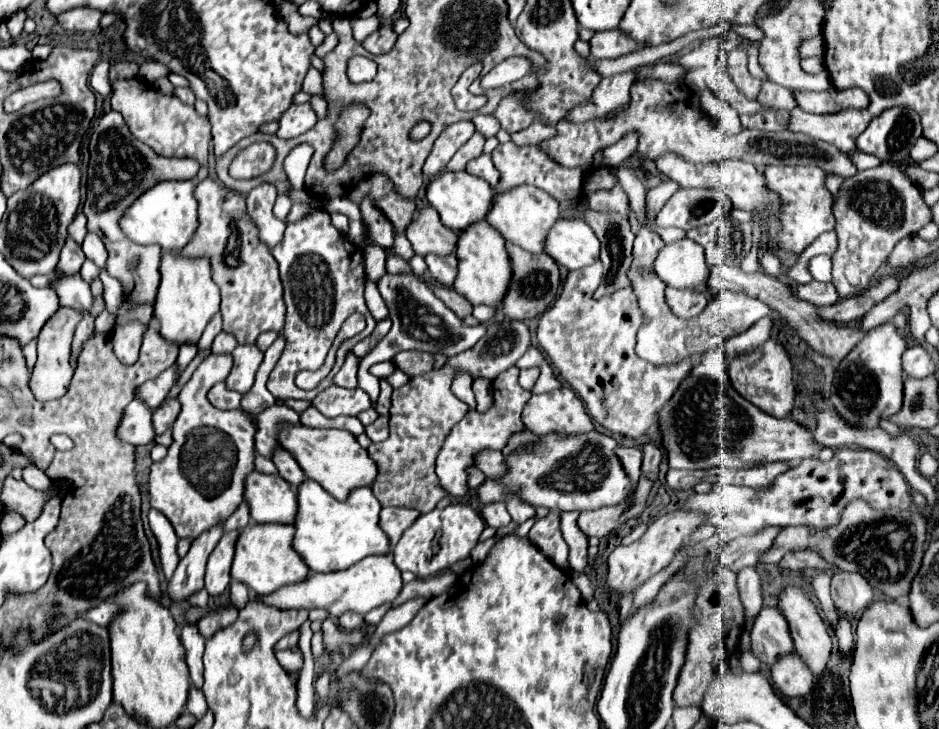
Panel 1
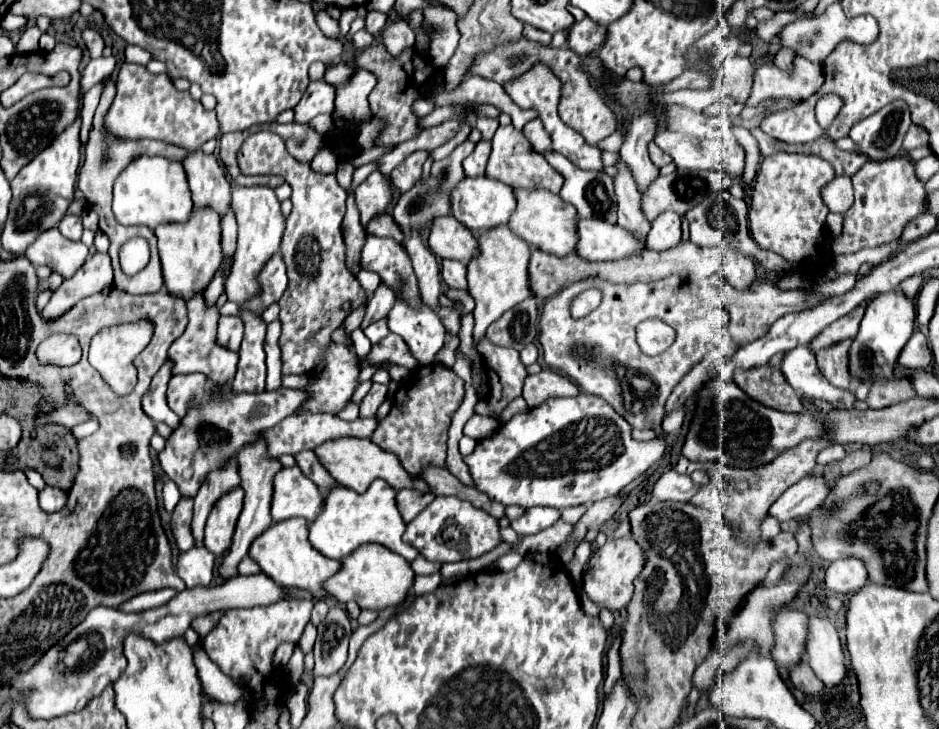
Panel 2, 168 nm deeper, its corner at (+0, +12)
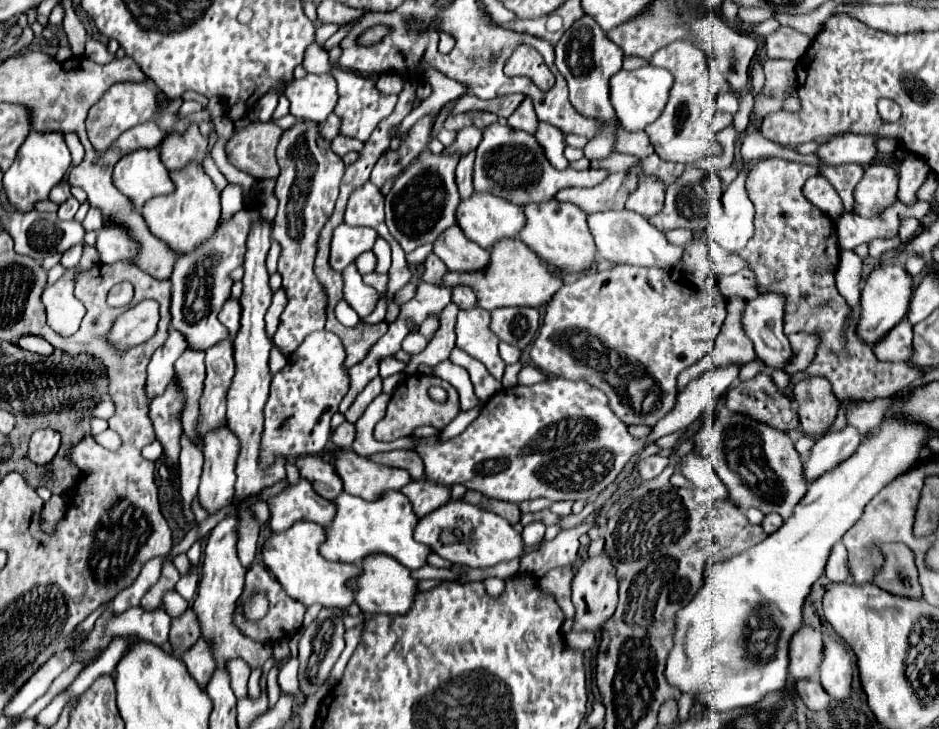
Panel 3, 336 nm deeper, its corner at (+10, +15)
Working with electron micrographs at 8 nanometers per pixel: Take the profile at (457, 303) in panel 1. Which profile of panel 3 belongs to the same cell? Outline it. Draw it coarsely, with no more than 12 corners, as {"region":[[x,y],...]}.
{"region":[[450,303],[428,347],[418,353],[404,373],[420,363],[438,365],[456,347],[458,307]]}

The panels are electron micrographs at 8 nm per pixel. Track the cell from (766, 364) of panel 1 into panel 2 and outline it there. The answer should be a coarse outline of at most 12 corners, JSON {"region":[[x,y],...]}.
{"region":[[780,368],[736,372],[734,382],[756,402],[800,412],[802,402]]}

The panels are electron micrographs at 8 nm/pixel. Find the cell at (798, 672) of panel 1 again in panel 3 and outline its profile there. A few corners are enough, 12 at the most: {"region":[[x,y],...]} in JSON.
{"region":[[816,679],[796,681],[804,705],[812,711],[830,707],[832,697]]}

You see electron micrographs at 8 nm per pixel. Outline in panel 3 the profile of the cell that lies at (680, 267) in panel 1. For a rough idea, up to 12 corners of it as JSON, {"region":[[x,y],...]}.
{"region":[[638,177],[626,209],[650,217],[664,205],[658,177]]}

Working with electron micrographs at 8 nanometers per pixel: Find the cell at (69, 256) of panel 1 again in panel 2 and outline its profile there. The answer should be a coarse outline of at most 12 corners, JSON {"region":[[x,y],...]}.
{"region":[[64,216],[58,230],[68,240],[82,238],[82,220]]}

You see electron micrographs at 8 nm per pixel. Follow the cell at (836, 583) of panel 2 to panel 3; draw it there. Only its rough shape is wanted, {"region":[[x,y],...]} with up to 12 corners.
{"region":[[834,545],[826,577],[834,583],[850,577],[848,551]]}

